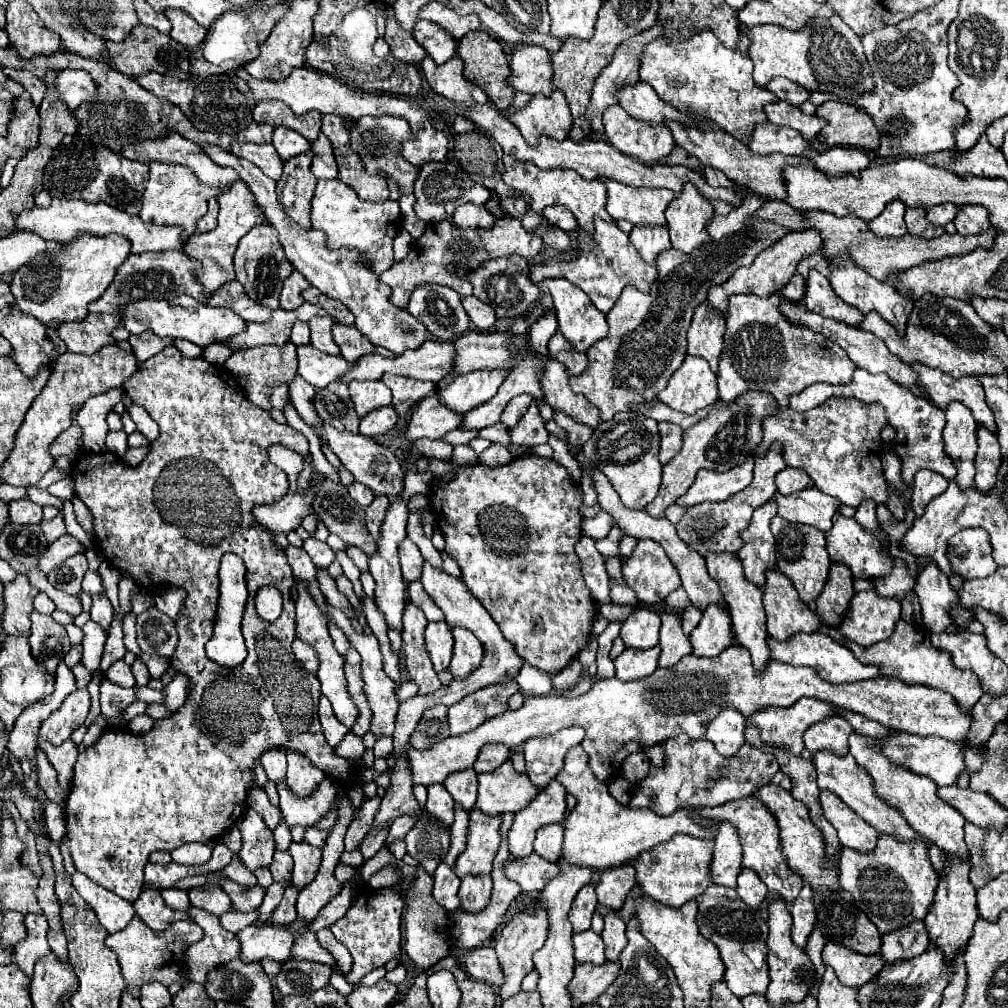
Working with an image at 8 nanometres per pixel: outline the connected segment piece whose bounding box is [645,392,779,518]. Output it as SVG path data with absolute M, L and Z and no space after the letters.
M747 392L747 394L739 396L729 408L711 410L705 420L701 420L693 428L685 430L683 448L669 464L663 466L663 482L661 482L659 494L645 508L645 512L653 518L663 518L665 510L669 506L673 506L677 502L677 498L681 498L681 494L685 494L685 490L689 490L689 486L693 484L693 478L697 476L697 472L701 468L729 470L733 466L743 464L745 458L749 456L751 448L757 442L761 442L761 418L775 414L777 410L779 410L777 402L769 392Z

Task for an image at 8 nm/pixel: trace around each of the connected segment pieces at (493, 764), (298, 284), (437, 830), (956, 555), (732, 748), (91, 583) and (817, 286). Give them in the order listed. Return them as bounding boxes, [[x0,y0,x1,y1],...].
[[473,744,509,774],[281,270,311,310],[404,822,449,874],[947,528,997,578],[705,706,745,756],[82,572,103,594],[803,270,863,326]]

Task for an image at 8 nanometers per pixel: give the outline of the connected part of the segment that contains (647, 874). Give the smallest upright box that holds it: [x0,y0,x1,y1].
[635,834,713,908]

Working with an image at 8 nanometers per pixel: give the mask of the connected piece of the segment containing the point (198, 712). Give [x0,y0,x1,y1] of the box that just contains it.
[65,346,355,902]

